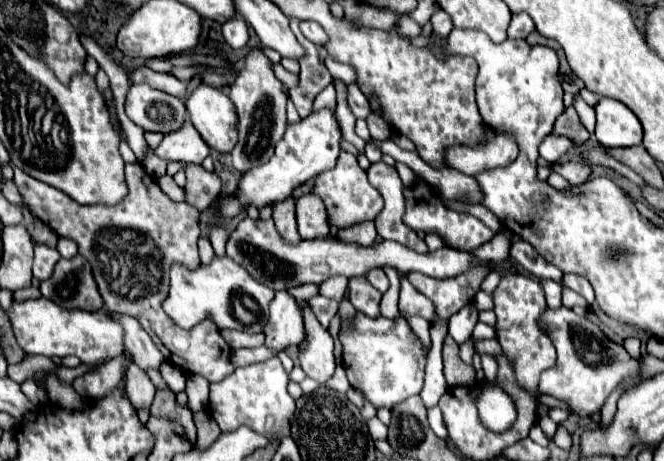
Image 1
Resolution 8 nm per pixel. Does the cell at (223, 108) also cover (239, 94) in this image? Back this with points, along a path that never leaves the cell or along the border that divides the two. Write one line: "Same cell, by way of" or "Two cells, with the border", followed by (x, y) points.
Two cells, with the border (228, 92), (230, 100), (232, 100), (232, 102), (236, 105), (237, 131), (239, 132), (236, 147), (231, 151), (231, 153)

